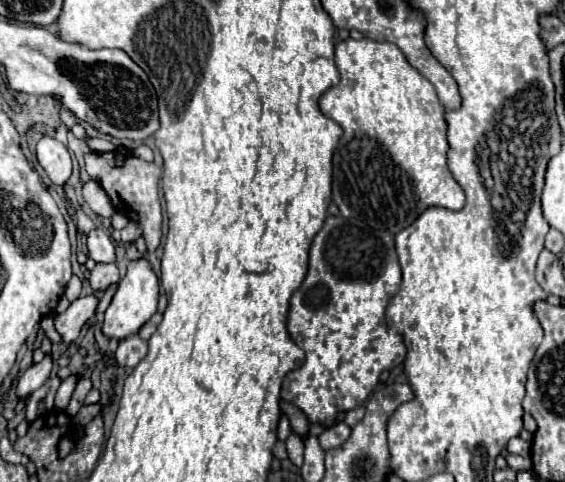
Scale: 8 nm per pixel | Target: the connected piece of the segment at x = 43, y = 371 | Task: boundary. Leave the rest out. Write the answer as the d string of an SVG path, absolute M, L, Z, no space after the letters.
M45 356L39 364L33 364L31 368L27 368L17 384L17 398L27 398L31 392L35 392L39 386L43 386L43 382L49 378L51 374L51 356Z

